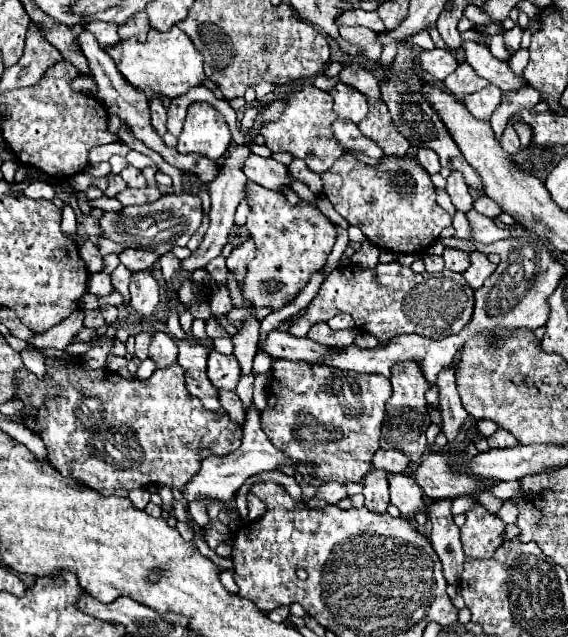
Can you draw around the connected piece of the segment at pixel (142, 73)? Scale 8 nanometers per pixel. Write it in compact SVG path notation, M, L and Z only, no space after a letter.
M172 27L166 33L152 29L148 33L146 41L136 41L136 39L120 41L118 45L108 47L106 53L114 59L118 71L134 87L142 89L146 93L146 97L150 97L152 93L162 93L166 97L180 97L190 87L196 87L206 81L204 67L202 67L204 65L202 55L196 51L190 37L178 27Z

